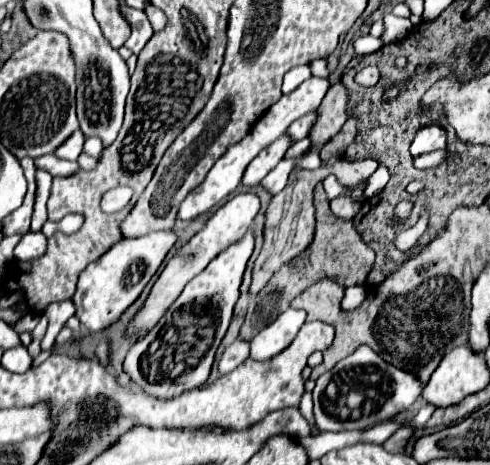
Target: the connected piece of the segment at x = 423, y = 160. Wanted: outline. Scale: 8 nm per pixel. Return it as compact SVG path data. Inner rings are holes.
M439 150L439 152L431 152L431 154L415 158L413 166L415 168L433 168L433 166L439 166L445 158L447 158L447 150Z

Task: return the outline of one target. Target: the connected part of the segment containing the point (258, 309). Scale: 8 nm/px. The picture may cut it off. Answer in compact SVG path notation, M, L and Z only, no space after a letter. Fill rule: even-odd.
M317 184L315 188L315 210L317 210L317 230L315 230L313 242L295 260L282 266L270 279L269 284L257 296L251 298L251 304L241 328L243 340L251 340L255 334L259 334L261 328L271 324L281 314L281 302L285 312L297 294L301 294L305 288L319 282L321 278L335 278L341 286L365 286L367 274L371 272L375 262L375 252L369 250L369 246L361 240L351 220L337 218L331 212L327 196L323 192L323 184Z

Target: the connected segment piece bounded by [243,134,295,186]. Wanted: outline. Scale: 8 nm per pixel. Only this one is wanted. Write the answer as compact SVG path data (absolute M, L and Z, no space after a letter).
M287 134L279 136L279 140L275 140L269 148L265 148L263 152L257 154L257 158L247 166L245 176L243 176L243 184L245 186L255 186L259 184L277 164L279 160L285 156L285 152L295 144L293 138L289 138Z

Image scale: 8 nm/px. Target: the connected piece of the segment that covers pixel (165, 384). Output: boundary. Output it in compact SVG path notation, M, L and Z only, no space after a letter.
M249 230L243 240L237 240L231 248L225 248L215 256L215 260L211 260L211 264L183 288L163 318L131 346L123 362L123 372L137 388L155 398L173 398L207 382L215 352L229 328L233 308L239 300L243 272L253 254L253 242L255 238Z

